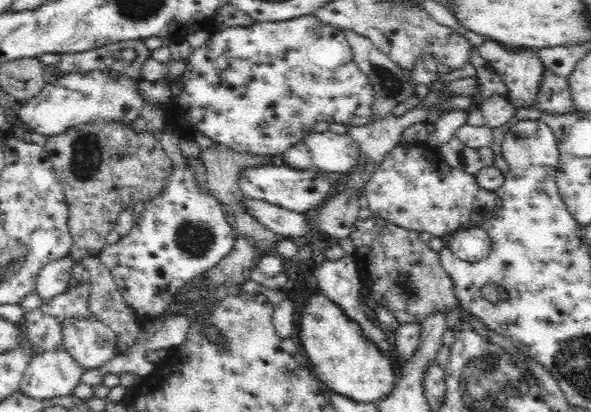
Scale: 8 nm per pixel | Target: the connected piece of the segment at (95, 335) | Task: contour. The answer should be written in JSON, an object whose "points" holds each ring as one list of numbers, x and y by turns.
{"points":[[92,315,64,317,60,323,60,335,62,348,76,359,78,366,86,370,110,360,118,347,115,332]]}

